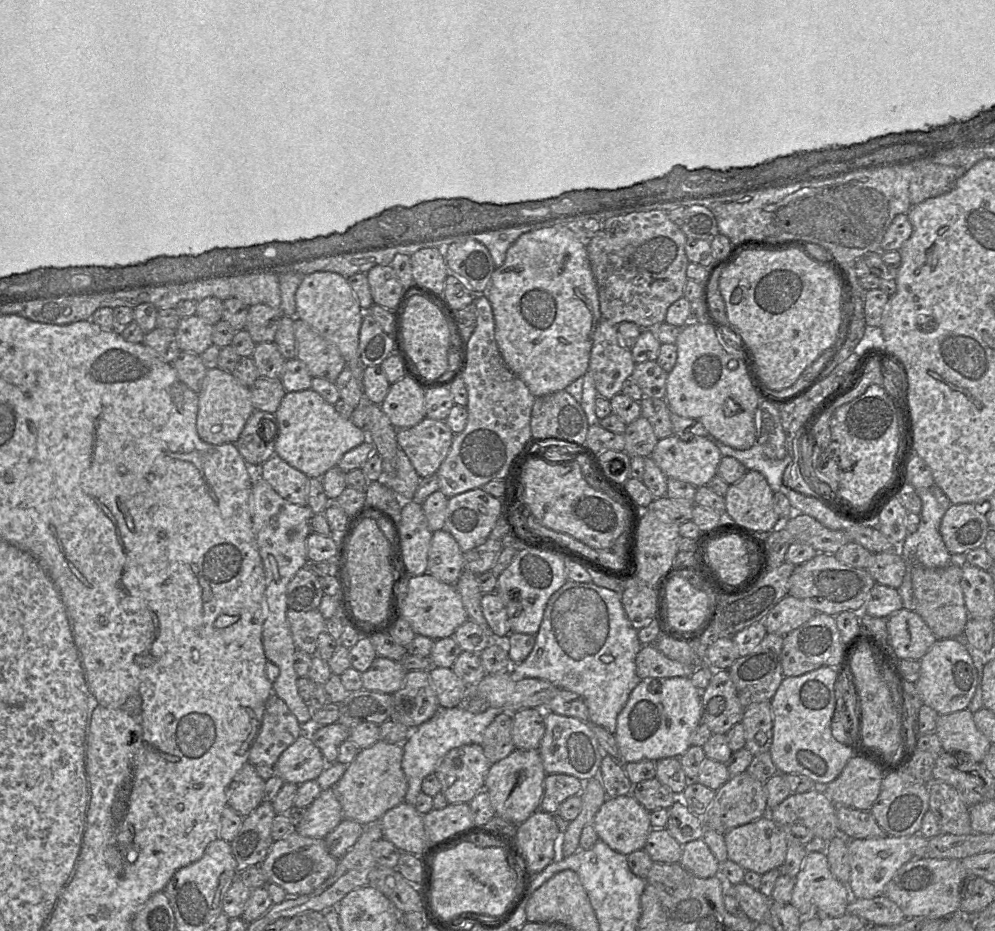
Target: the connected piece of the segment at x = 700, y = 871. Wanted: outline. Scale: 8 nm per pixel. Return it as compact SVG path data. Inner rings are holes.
M702 838L682 845L682 856L679 863L699 878L718 875L719 862Z

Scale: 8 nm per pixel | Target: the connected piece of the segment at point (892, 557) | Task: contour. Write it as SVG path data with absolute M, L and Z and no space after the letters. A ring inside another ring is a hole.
M899 547L893 551L872 553L865 569L878 584L897 589L906 573L906 563L899 555Z

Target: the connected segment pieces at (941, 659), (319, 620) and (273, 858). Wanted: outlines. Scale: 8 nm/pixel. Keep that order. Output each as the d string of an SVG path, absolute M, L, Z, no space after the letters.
M956 639L936 640L919 662L920 674L915 684L923 704L939 715L967 709L976 692L977 671L965 645Z
M288 608L287 620L298 650L316 655L318 636L326 631L326 619L319 609L296 611Z
M294 831L283 839L275 841L260 865L268 883L279 885L288 896L300 896L311 893L329 878L339 860L329 853L324 839L301 836Z

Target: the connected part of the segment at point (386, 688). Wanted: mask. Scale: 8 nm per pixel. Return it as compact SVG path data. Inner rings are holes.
M377 655L370 668L362 673L363 689L394 694L402 687L407 672L399 661Z

